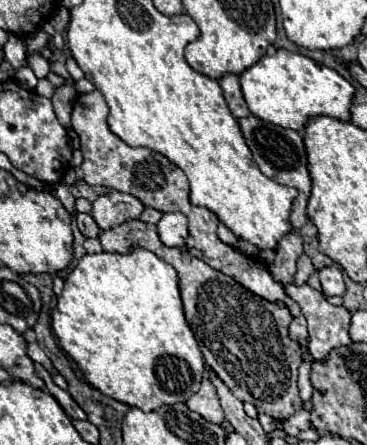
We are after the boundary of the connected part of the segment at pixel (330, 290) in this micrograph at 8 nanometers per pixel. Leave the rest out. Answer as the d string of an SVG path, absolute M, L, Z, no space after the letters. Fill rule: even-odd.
M322 268L318 272L318 278L320 278L320 284L322 284L324 294L342 296L346 292L344 278L342 278L342 272L338 268Z

